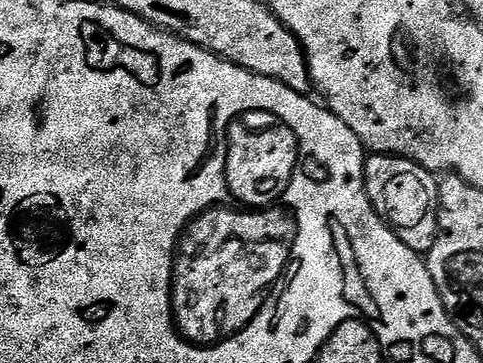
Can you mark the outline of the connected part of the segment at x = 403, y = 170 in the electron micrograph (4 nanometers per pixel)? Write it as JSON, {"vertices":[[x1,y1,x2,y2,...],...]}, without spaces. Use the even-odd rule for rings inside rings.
{"vertices":[[372,154,366,160,363,172,371,203,391,232,405,241,409,249,420,253,431,251,439,232,439,185,436,176,420,163,402,159,400,155]]}

